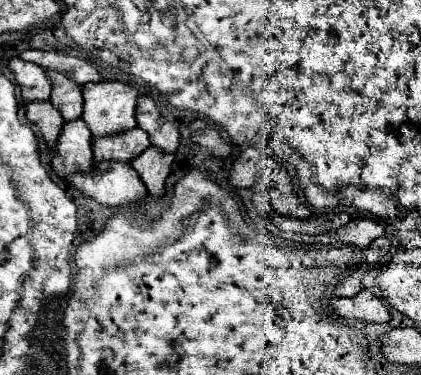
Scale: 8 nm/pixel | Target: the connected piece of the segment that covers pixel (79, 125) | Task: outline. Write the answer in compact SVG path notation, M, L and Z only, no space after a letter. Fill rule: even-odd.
M82 119L66 121L52 149L52 169L56 175L66 177L70 173L92 169L92 133ZM68 159L68 161L66 161Z

